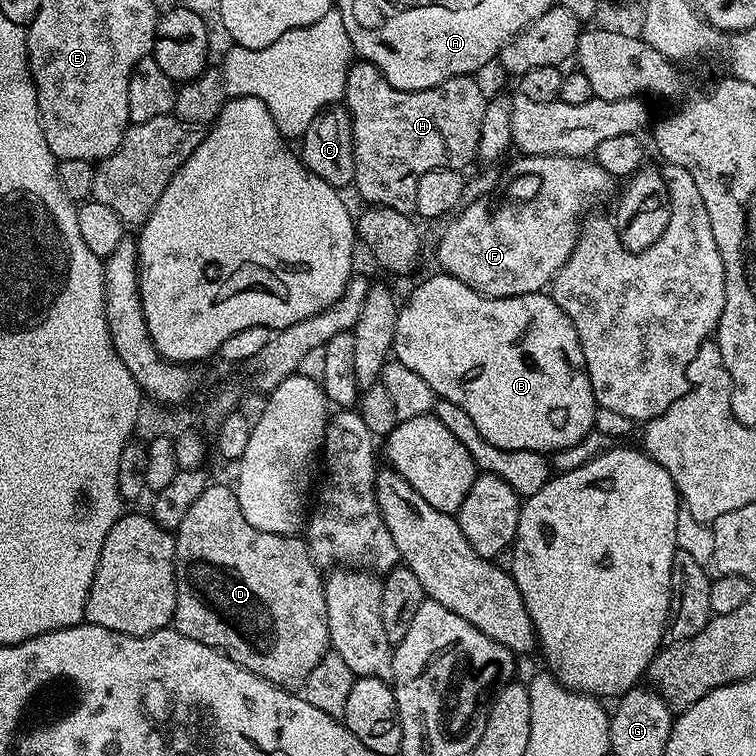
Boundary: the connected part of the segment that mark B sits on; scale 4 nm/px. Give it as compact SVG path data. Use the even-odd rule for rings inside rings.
M435 275L429 280L422 281L409 294L408 301L405 304L403 301L399 305L391 355L398 362L402 362L402 366L414 370L414 374L422 374L422 378L426 378L426 386L430 386L439 399L454 402L454 406L462 406L462 410L466 410L466 414L470 414L474 426L478 426L478 434L482 434L482 438L486 438L486 442L490 442L496 448L501 448L507 452L510 450L534 450L545 454L555 454L574 446L574 442L582 442L582 438L586 438L586 434L590 434L595 429L598 402L594 398L594 390L590 386L578 330L574 330L574 322L570 322L570 318L566 318L562 306L558 306L558 302L554 302L551 295L544 292L494 298L470 290L470 286L458 282L458 278L453 276Z

